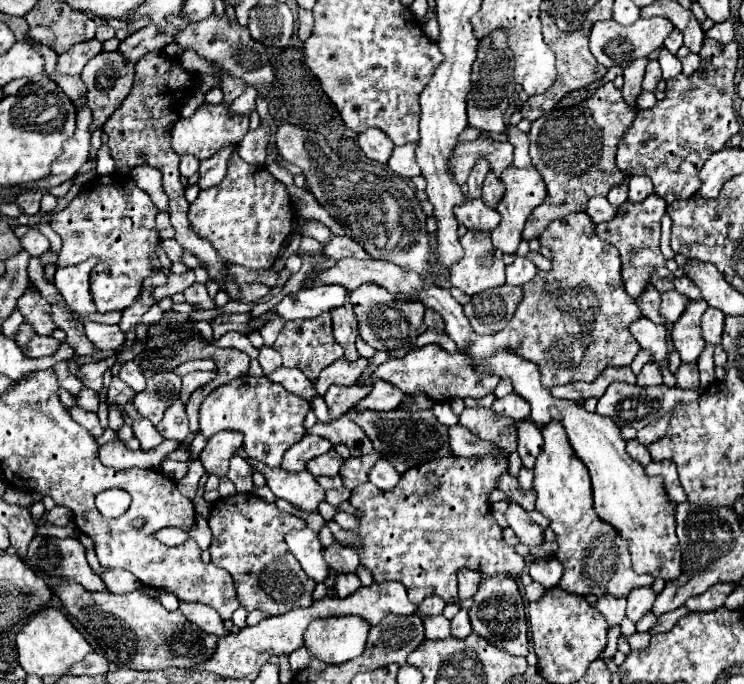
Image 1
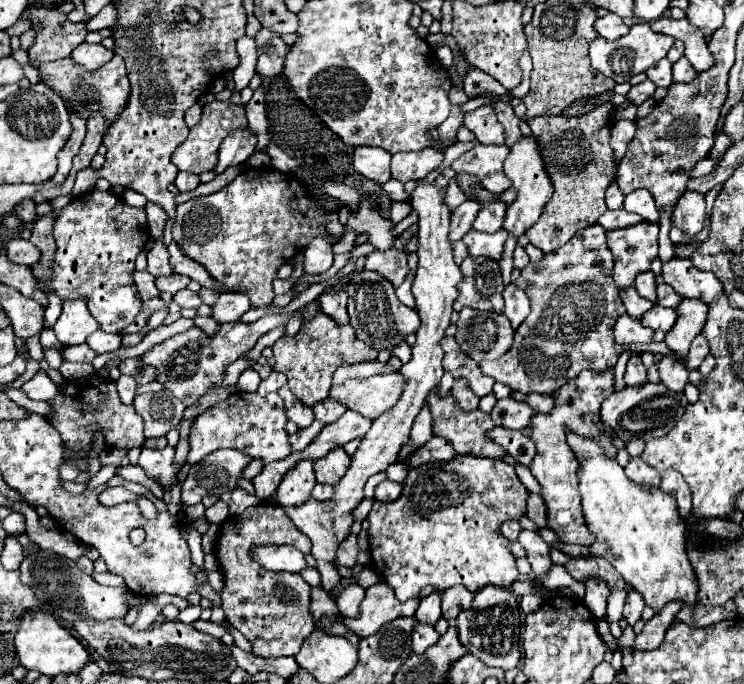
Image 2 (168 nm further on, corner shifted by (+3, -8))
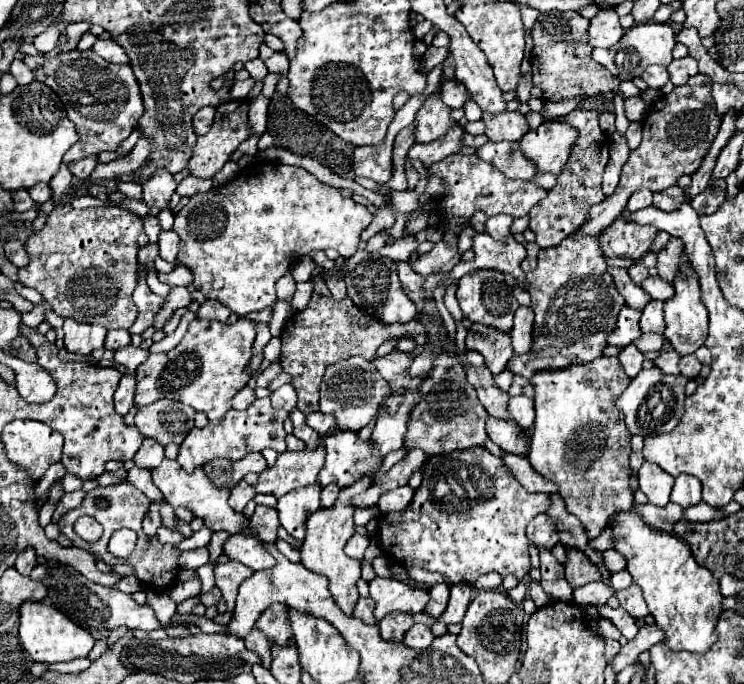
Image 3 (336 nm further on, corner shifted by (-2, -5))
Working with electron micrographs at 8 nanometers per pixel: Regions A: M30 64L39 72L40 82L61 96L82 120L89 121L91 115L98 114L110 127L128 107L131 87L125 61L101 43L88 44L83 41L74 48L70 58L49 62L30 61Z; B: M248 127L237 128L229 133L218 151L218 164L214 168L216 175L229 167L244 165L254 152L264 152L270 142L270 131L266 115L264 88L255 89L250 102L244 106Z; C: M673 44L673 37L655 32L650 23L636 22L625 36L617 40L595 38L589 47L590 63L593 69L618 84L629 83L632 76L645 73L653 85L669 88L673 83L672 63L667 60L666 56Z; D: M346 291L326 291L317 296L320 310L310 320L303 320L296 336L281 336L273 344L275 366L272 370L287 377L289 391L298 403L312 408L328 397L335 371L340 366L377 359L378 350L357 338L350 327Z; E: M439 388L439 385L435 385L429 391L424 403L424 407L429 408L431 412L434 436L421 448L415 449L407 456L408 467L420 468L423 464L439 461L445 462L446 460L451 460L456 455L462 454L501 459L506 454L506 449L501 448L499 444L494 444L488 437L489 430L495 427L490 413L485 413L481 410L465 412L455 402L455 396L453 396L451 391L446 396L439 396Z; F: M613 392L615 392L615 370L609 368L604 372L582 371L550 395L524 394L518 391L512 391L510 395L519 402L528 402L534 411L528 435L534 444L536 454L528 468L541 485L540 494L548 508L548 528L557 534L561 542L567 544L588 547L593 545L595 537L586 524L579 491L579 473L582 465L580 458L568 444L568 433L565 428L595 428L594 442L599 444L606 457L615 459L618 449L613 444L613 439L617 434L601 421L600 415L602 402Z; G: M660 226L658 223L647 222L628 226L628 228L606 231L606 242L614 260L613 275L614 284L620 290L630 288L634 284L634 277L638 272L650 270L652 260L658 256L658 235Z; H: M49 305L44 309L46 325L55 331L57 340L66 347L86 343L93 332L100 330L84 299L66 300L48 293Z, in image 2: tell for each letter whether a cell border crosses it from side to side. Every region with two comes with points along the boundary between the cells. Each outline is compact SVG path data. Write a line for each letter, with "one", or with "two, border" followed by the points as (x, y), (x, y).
A: two, border (114, 55), (105, 63), (92, 69), (83, 67), (70, 58)
B: two, border (247, 127), (257, 137), (256, 151)
C: two, border (665, 57), (653, 67), (643, 72)
D: two, border (320, 310), (340, 323), (349, 322)
E: two, border (434, 435), (439, 435), (443, 438), (456, 454)
F: two, border (550, 394), (553, 404), (549, 410), (545, 412), (536, 411), (534, 413)
G: one
H: two, border (63, 301), (60, 314), (53, 326)

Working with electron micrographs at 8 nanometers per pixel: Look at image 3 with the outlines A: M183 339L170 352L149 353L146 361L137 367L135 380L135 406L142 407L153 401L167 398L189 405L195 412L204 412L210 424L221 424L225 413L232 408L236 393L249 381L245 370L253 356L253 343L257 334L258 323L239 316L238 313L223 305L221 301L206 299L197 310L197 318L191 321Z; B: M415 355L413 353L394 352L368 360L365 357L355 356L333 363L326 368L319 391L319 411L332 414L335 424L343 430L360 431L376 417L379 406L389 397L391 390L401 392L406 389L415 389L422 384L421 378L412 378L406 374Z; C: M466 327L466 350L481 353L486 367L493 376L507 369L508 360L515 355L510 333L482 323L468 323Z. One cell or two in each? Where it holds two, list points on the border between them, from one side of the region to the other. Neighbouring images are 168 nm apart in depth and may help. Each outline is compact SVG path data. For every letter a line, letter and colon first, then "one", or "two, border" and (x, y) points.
A: two, border (197, 318), (214, 319), (227, 323), (240, 318)
B: two, border (371, 360), (370, 363), (391, 389)
C: one

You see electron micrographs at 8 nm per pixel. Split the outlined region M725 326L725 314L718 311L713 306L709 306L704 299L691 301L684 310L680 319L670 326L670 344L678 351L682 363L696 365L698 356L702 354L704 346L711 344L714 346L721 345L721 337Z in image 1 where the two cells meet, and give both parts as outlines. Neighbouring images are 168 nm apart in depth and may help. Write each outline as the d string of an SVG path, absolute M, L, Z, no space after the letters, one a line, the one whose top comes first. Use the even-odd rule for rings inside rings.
M704 299L691 301L680 319L669 328L670 344L678 351L684 364L696 365L698 356L707 345L702 337L701 318L708 308Z
M713 306L704 312L701 318L701 332L704 341L714 346L721 345L721 337L725 326L725 314Z

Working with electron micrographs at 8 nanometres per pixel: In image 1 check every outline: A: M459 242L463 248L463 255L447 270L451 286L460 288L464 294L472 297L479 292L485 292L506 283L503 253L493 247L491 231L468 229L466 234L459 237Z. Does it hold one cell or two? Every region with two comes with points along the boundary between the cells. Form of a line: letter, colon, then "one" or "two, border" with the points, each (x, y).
A: one

